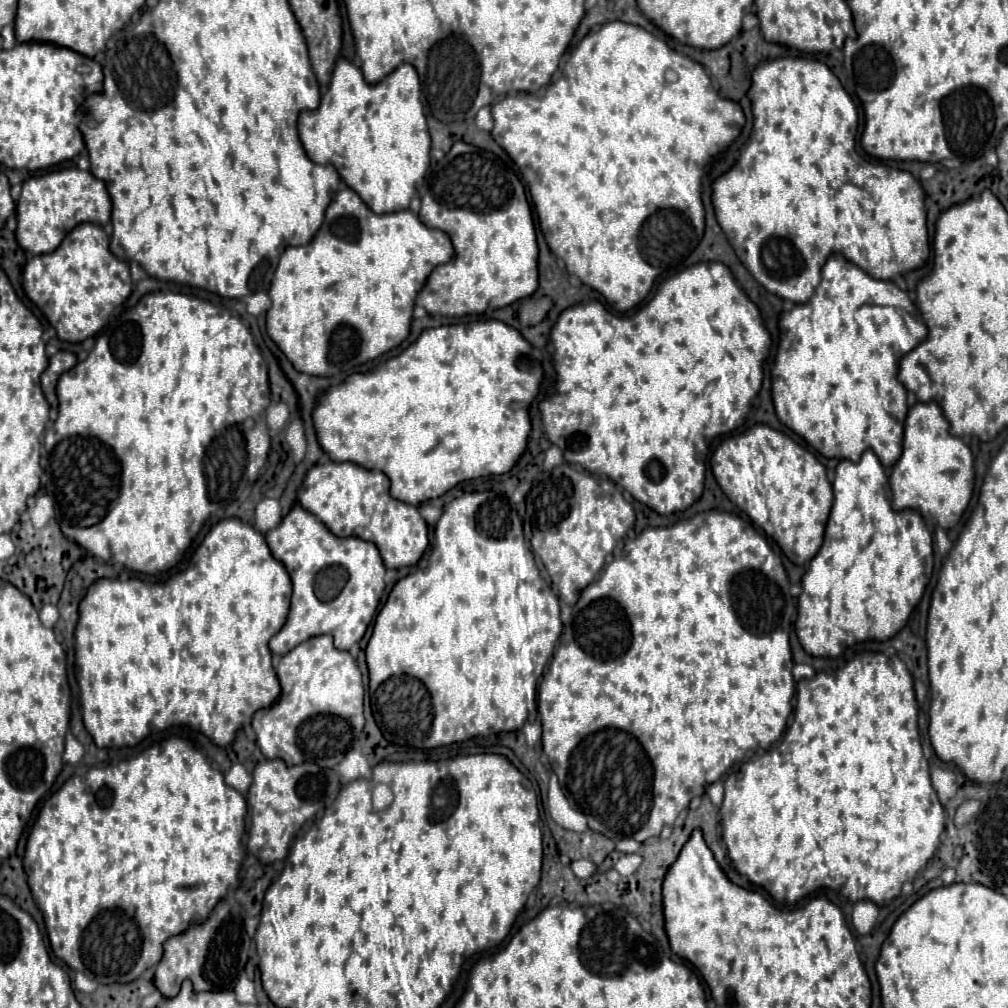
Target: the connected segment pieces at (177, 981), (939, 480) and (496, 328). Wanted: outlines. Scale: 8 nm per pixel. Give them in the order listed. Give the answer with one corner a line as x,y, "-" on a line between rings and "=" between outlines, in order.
221,899
205,923
191,925
185,933
163,943
163,959
155,967
155,985
165,997
175,997
185,979
193,981
195,991
231,991
245,969
249,943
239,911
227,899
=
935,401
915,403
905,419
903,453
891,467
889,485
893,493
893,509
917,509
933,517
941,527
953,527
969,505
973,495
973,455
971,449
949,433
949,423
=
489,319
489,321
473,321
473,323
457,323
457,325
441,325
441,327
433,327
433,329
425,329
415,343
411,343
407,349
403,349
399,355
389,357
381,367
369,371
369,373
353,373
349,375
343,383
329,387
327,391
323,391
317,397
315,409
313,409
313,427
317,433
317,441
321,445
321,449
329,455
331,461
351,461
357,463
365,469
371,471
381,471
389,477
389,495
409,503
409,505
421,505
429,499
435,499
439,495
443,495
445,491
449,491
451,487
455,487
461,481
467,479
475,479
481,475
501,475
507,473
515,461
521,457
521,453
525,451
525,443
531,431
531,423
529,423
529,405
537,395
539,389
539,381
543,377
543,369
541,363
531,359
531,347
529,343
521,337
521,333
501,321

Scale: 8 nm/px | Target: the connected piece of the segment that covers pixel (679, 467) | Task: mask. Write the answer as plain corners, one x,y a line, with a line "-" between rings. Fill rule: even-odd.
717,261
697,263
695,267
687,267
681,273
665,279
659,285
657,293
653,295
653,299
647,301
641,309
637,309
633,315
615,317
599,301
587,301
587,303
567,307
565,311
559,313
555,325
551,327
549,341
555,347
553,367
557,373
557,381
555,381
555,393
539,403
539,413
541,413
547,439
563,451
563,457
567,463
575,463
575,465
585,467
591,473
609,477
613,483
627,489
633,495
633,499
649,505
661,515
685,511
689,505
693,505
701,497
703,481
705,481
705,457
707,457
709,445
715,437
737,429
745,421
745,415
751,407
751,399
761,389
763,359
767,357
769,343
771,343
769,333
763,327
763,321
759,317
759,309
755,307
755,303
751,303
751,299
747,299
743,289
739,289
731,271
723,263
717,263

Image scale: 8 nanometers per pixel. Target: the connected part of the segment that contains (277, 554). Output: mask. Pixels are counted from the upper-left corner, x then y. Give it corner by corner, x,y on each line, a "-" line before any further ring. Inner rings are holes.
301,505
283,517
281,525
267,535
271,555
281,561
293,581
291,609
283,629
269,641
269,649
277,655
289,653
295,645
323,633
331,633
337,649
351,649
365,635
379,599
385,589
385,565
377,547
369,541
347,537
339,539

